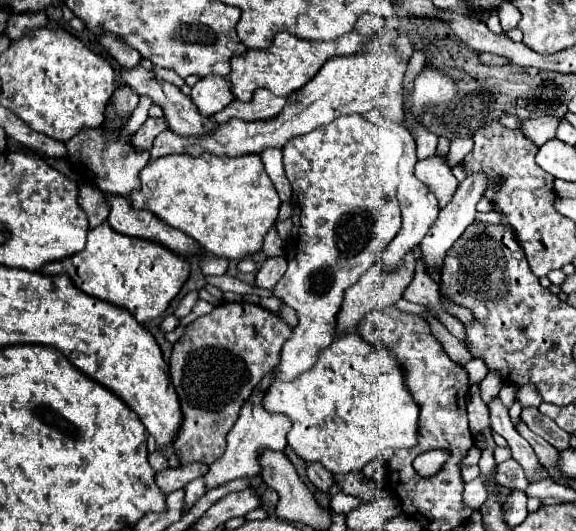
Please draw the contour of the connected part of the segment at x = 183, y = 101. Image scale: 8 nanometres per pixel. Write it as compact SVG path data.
M133 66L133 68L121 68L119 76L139 94L139 96L147 96L151 98L153 104L161 106L163 108L163 114L165 114L165 120L169 124L169 128L181 136L201 136L201 134L207 134L215 128L215 122L211 118L205 118L199 114L197 106L191 102L189 96L185 96L175 84L169 84L161 78L157 78L153 72L145 70L143 66Z

